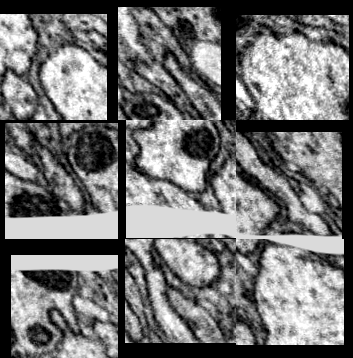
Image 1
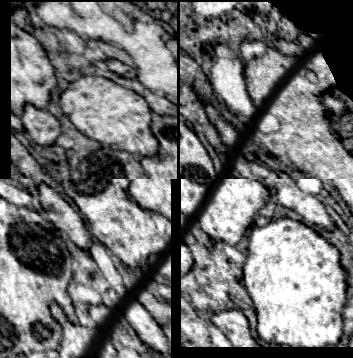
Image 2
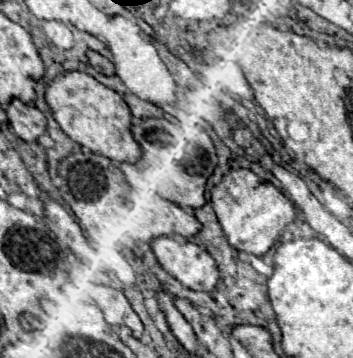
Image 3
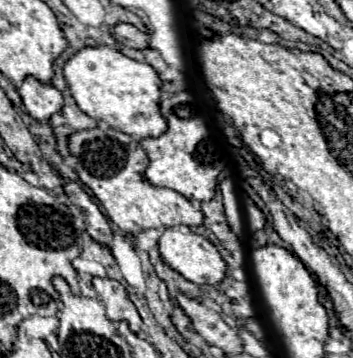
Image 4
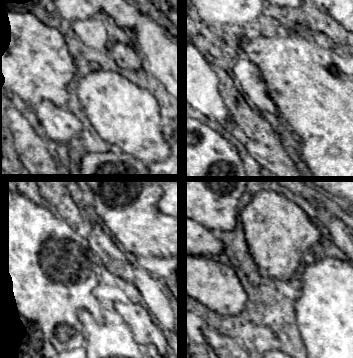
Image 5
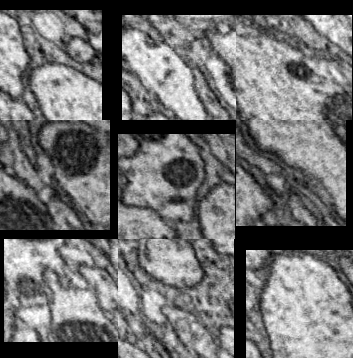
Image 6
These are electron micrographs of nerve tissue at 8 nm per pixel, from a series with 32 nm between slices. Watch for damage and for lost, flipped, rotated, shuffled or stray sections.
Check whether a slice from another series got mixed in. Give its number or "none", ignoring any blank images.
none

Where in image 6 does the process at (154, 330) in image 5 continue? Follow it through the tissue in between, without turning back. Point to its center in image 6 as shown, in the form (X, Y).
(111, 298)

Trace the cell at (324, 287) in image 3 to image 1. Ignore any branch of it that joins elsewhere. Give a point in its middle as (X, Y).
(311, 311)

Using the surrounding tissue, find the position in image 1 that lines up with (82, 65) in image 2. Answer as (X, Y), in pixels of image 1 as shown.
(61, 32)

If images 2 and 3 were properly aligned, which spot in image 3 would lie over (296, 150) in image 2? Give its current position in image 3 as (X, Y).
(324, 158)

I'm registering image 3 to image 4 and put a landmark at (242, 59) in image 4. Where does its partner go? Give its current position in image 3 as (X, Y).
(276, 49)

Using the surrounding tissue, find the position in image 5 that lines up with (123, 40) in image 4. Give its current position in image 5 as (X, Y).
(123, 62)

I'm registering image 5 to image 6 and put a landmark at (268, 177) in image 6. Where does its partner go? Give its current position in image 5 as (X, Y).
(313, 209)

